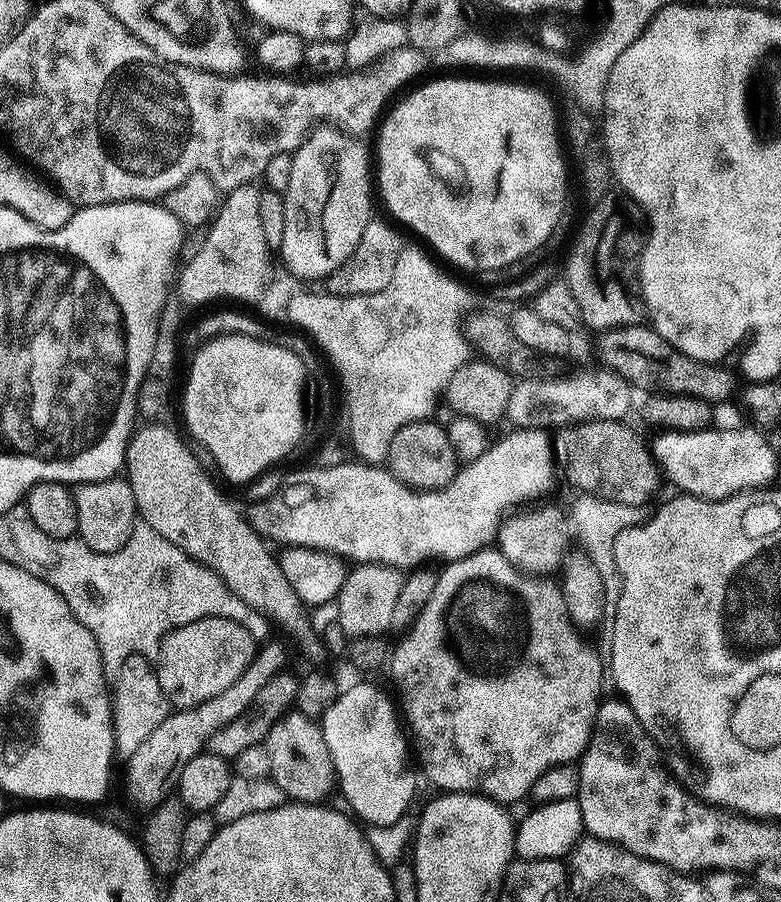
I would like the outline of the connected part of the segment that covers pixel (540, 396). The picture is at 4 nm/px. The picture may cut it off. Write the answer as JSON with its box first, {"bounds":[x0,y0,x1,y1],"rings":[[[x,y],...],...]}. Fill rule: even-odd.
{"bounds":[506,366,634,430],"rings":[[[603,366],[597,367],[598,370],[595,372],[594,369],[588,368],[585,372],[572,372],[565,380],[544,380],[545,378],[537,378],[534,380],[516,380],[512,385],[512,393],[510,394],[510,406],[508,407],[508,415],[506,417],[507,423],[512,423],[517,429],[523,430],[525,428],[543,428],[545,430],[559,430],[565,426],[573,424],[581,424],[584,420],[619,420],[623,421],[624,416],[632,408],[632,395],[634,395],[634,389],[631,384],[621,378],[617,372],[613,372],[612,369]]]}

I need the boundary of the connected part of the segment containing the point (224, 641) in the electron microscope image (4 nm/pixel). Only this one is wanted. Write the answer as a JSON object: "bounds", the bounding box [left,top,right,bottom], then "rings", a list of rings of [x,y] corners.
{"bounds":[155,618,258,709],"rings":[[[202,618],[176,628],[160,644],[160,655],[155,665],[156,677],[173,709],[194,708],[222,694],[226,686],[240,677],[256,655],[258,640],[248,631],[247,623],[230,618]]]}

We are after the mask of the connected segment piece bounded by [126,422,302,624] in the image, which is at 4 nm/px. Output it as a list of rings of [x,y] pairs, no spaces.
[[[164,422],[145,423],[142,426],[145,428],[137,427],[133,431],[132,439],[128,441],[126,479],[130,490],[134,490],[139,519],[158,530],[158,534],[162,534],[166,542],[174,542],[174,546],[184,549],[186,555],[193,556],[211,572],[217,572],[245,609],[252,608],[248,610],[263,614],[269,621],[272,619],[280,624],[294,623],[300,616],[302,603],[294,592],[294,587],[286,580],[274,552],[267,548],[269,545],[265,537],[259,536],[252,529],[242,512],[234,505],[228,504],[227,498],[216,489],[215,482],[204,473],[199,458],[184,445],[185,437],[180,437],[174,429],[167,428],[168,426]]]

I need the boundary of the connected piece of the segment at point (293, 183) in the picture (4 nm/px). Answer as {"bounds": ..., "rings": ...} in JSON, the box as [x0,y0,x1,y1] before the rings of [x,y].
{"bounds":[278,126,374,281],"rings":[[[320,126],[309,135],[308,139],[291,153],[290,186],[282,194],[286,210],[286,230],[282,230],[282,242],[278,255],[284,264],[300,280],[323,281],[358,246],[362,230],[374,218],[372,212],[372,192],[374,196],[374,172],[370,167],[370,152],[359,144],[355,135],[349,134],[336,126]]]}

